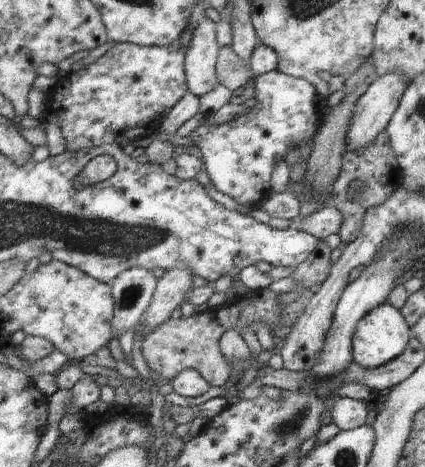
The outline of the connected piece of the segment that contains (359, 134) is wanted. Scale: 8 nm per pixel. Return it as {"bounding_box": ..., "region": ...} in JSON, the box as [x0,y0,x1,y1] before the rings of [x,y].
{"bounding_box":[346,73,409,151],"region":[[[389,73],[379,78],[367,89],[367,92],[357,101],[356,109],[346,136],[346,148],[357,151],[368,147],[386,130],[392,122],[393,115],[400,107],[402,96],[405,94],[409,81],[400,73]]]}

